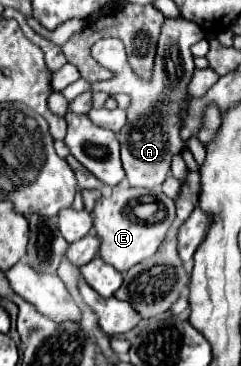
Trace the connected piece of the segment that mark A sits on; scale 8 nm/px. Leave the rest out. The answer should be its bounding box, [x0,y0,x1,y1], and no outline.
[91,17,205,189]

